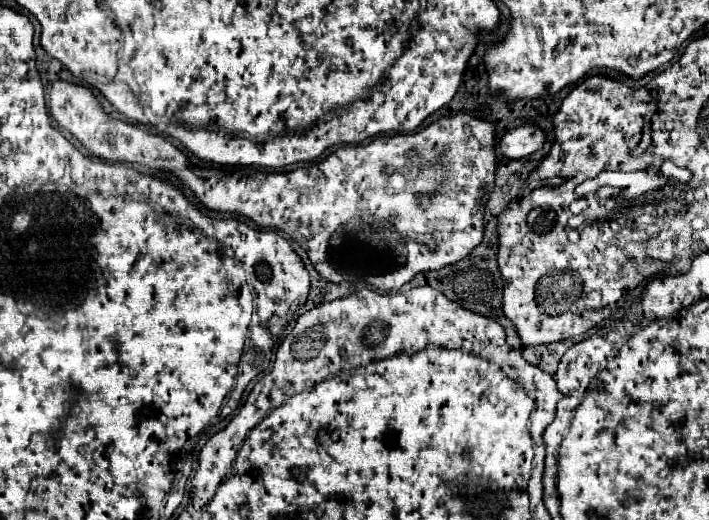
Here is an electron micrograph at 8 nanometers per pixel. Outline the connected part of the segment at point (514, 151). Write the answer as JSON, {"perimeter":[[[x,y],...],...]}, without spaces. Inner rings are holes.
{"perimeter":[[[522,125],[522,127],[516,127],[516,129],[508,131],[502,137],[498,149],[508,159],[520,159],[520,157],[528,157],[534,151],[542,149],[544,141],[546,141],[546,135],[540,127]]]}

